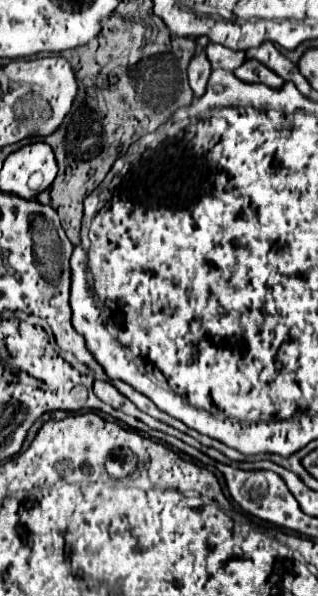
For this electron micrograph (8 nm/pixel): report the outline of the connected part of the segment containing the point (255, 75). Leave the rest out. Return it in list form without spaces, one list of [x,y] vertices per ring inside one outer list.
[[[247,60],[241,68],[235,70],[235,76],[249,84],[267,84],[269,88],[281,88],[285,84],[283,80],[279,80],[279,76],[275,76],[275,72],[271,72],[257,60]]]

